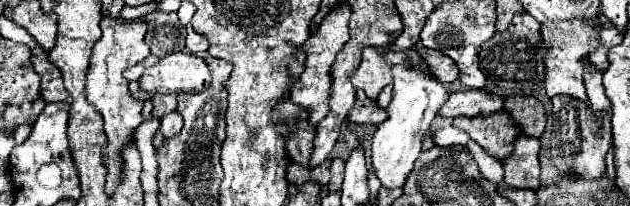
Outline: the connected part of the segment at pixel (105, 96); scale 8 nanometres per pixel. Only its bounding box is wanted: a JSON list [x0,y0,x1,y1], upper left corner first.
[85,16,149,190]

